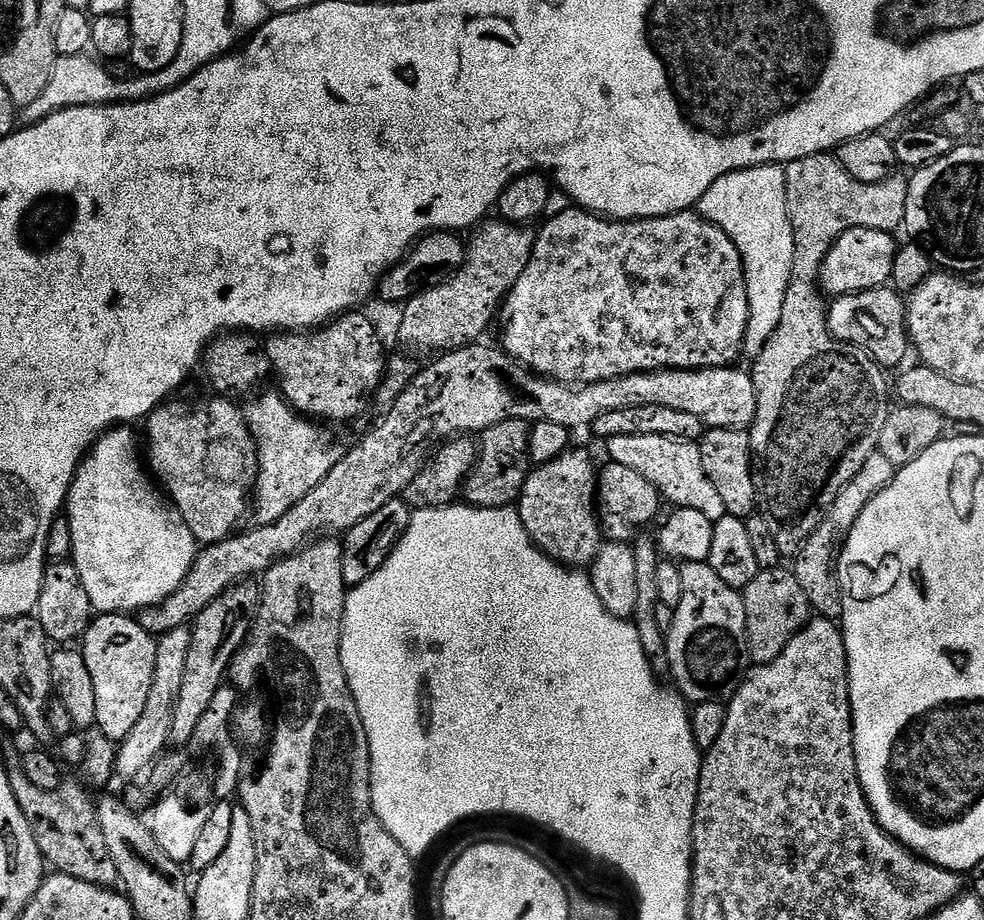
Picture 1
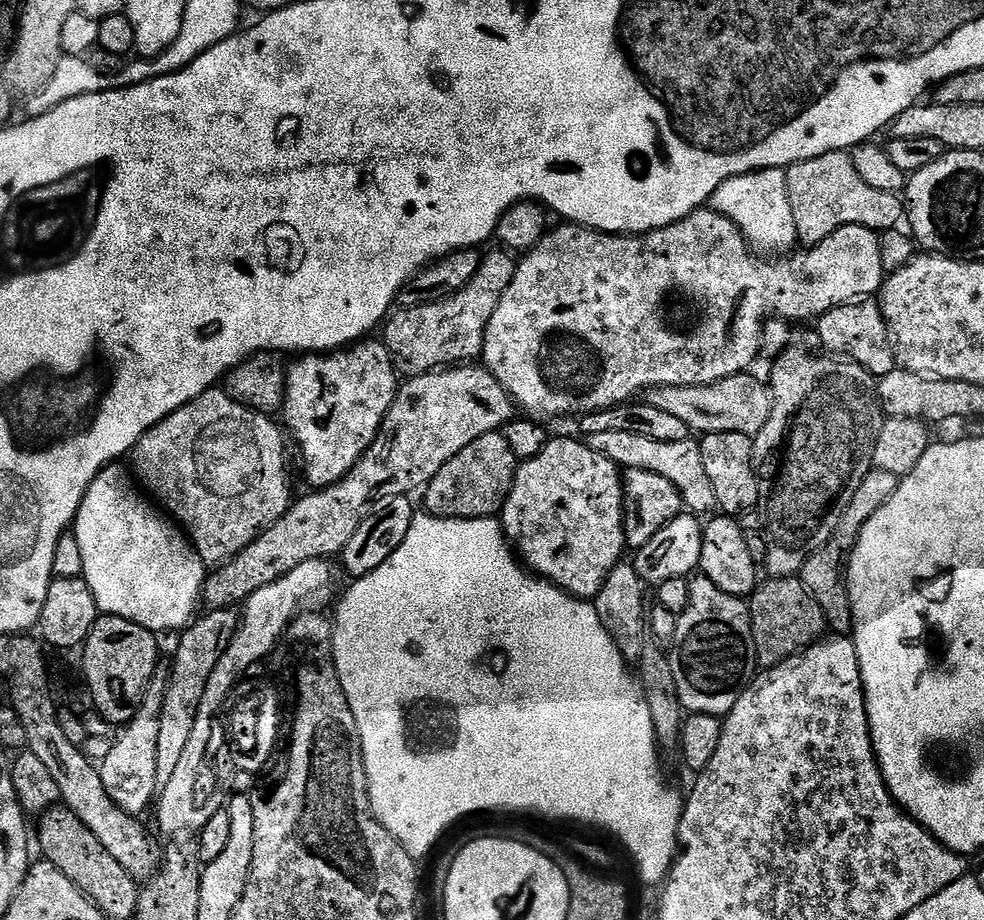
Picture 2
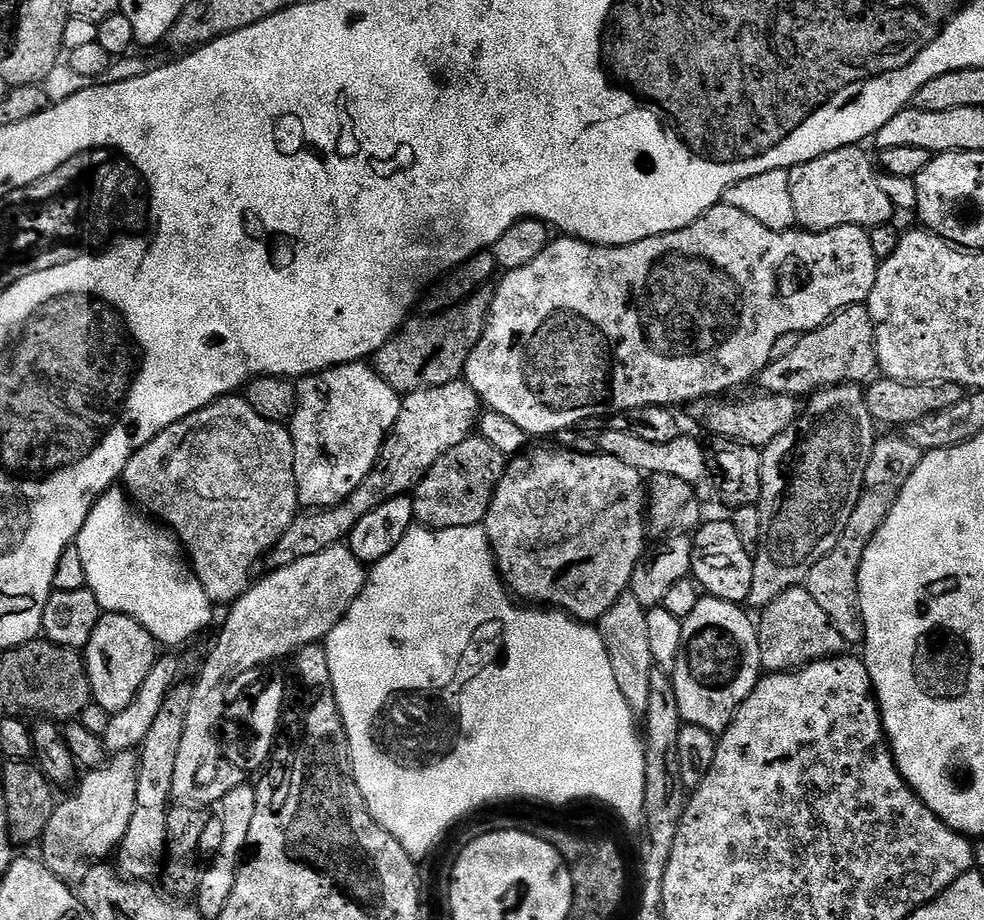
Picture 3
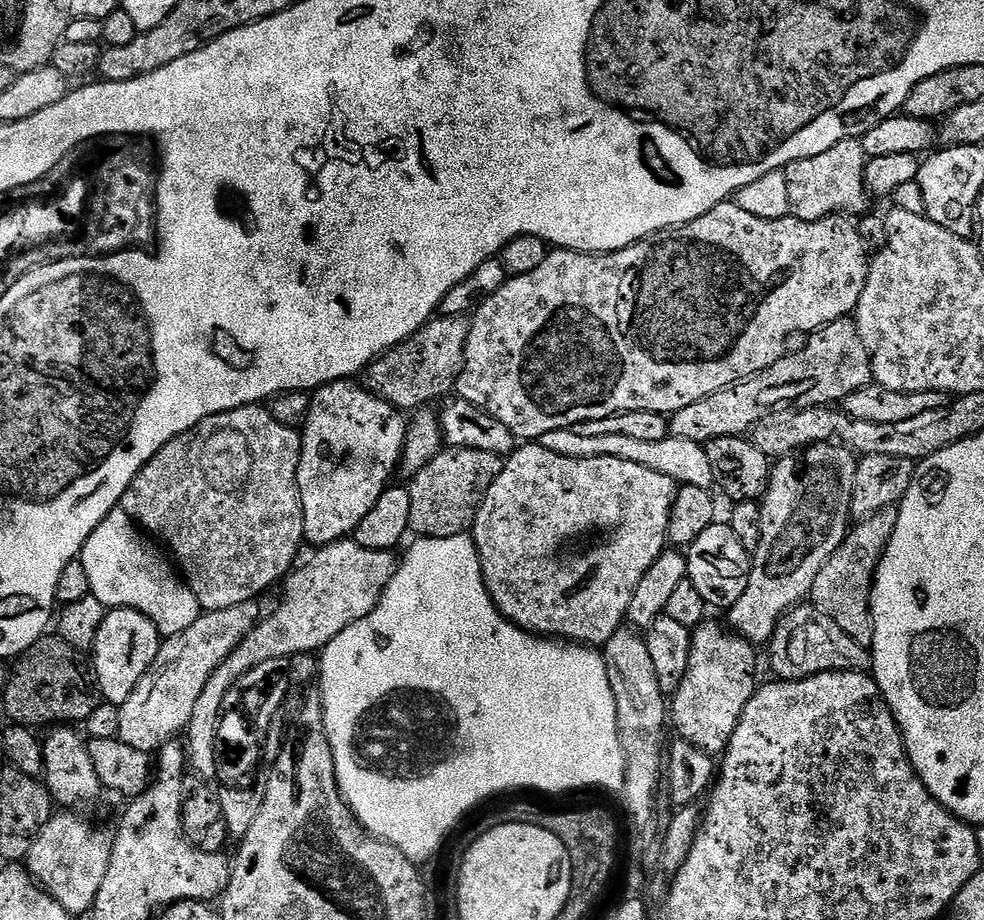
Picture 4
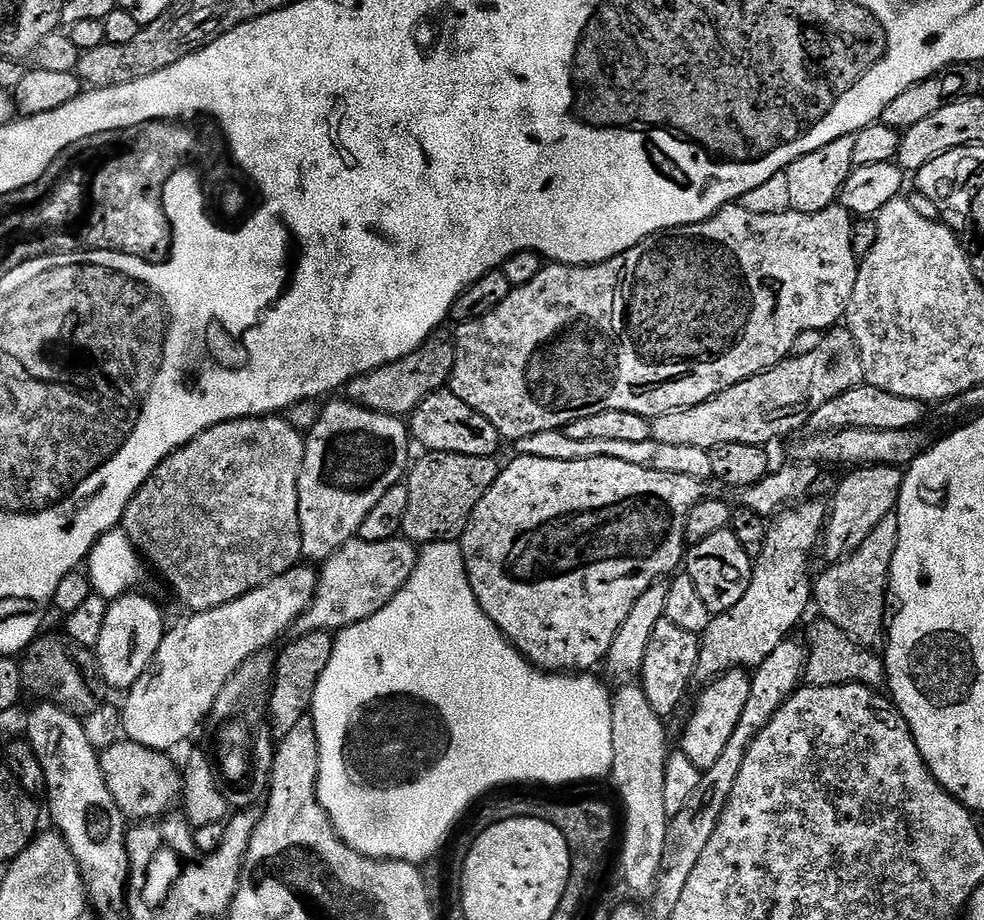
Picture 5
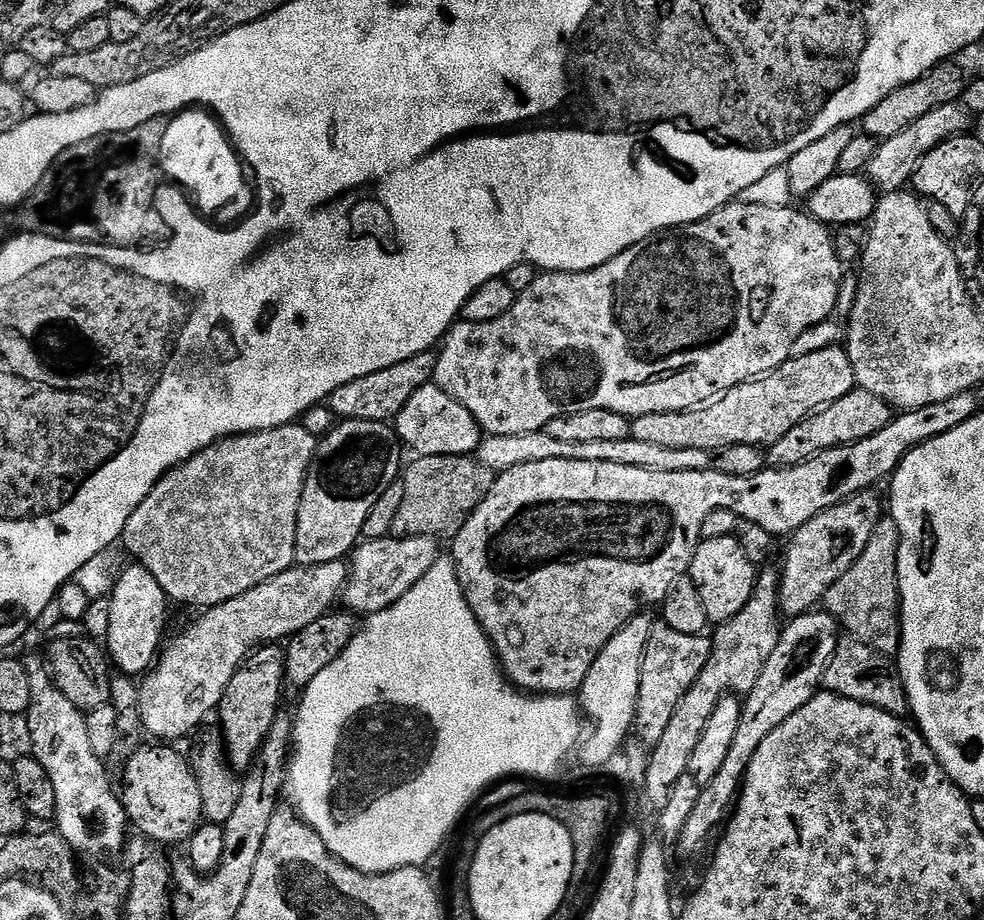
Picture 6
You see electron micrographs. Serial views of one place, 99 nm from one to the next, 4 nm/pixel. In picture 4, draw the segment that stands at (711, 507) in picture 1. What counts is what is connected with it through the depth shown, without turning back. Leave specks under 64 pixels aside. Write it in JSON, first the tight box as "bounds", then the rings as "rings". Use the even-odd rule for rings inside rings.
{"bounds":[538,428,715,489],"rings":[[[572,428],[550,430],[550,434],[542,434],[538,442],[550,454],[562,454],[562,458],[622,458],[626,462],[638,462],[638,466],[646,466],[646,470],[654,470],[658,474],[666,474],[666,478],[675,480],[677,485],[698,486],[711,489],[715,485],[714,469],[710,466],[710,458],[706,458],[704,445],[690,442],[686,438],[669,435],[662,442],[641,442],[634,438],[626,438],[622,434],[602,434],[594,438],[586,438],[586,434],[574,434]]]}

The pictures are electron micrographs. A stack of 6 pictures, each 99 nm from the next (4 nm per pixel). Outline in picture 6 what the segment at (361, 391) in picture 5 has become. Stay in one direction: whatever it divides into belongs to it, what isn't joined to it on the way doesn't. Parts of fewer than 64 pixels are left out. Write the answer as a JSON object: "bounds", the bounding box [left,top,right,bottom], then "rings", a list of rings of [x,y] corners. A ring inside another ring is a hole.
{"bounds":[326,350,436,422],"rings":[[[429,350],[422,354],[414,354],[406,358],[406,362],[394,362],[394,366],[386,366],[386,370],[374,370],[374,374],[366,374],[363,383],[370,386],[377,384],[378,387],[384,388],[375,396],[374,393],[368,392],[363,396],[353,385],[338,386],[328,397],[326,403],[329,408],[335,410],[343,419],[346,420],[365,420],[366,422],[392,422],[396,416],[406,406],[406,402],[414,397],[426,385],[433,383],[436,374],[436,357],[435,351]]]}

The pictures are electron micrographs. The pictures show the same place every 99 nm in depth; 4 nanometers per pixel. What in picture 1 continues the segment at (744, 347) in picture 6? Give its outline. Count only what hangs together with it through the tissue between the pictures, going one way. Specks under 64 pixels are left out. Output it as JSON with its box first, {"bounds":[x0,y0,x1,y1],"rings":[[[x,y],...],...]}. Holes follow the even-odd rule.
{"bounds":[502,206,898,386],"rings":[[[568,206],[565,212],[560,212],[557,216],[550,216],[543,221],[545,224],[538,228],[534,250],[530,254],[530,262],[526,262],[526,270],[522,270],[522,278],[518,278],[518,282],[512,287],[512,291],[509,292],[507,301],[502,308],[502,320],[504,316],[504,344],[502,343],[502,348],[513,360],[523,364],[525,368],[535,372],[538,376],[546,376],[549,380],[557,380],[560,384],[579,386],[581,384],[602,382],[610,378],[622,378],[626,374],[634,374],[635,372],[656,372],[659,368],[727,368],[739,361],[736,359],[741,359],[744,350],[744,339],[746,338],[746,326],[748,325],[748,291],[744,281],[744,259],[738,254],[731,238],[718,226],[714,226],[714,222],[710,222],[696,210],[675,212],[669,216],[655,216],[645,220],[613,220],[589,212],[586,208]],[[851,228],[834,242],[820,267],[820,287],[829,297],[849,296],[871,288],[885,287],[891,281],[898,249],[897,237],[873,228]]]}

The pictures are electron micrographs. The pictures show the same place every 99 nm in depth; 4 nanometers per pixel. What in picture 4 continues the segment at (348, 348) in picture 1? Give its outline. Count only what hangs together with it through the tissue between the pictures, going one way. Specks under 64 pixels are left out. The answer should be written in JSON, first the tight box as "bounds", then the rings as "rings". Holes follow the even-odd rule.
{"bounds":[298,379,409,546],"rings":[[[351,379],[335,380],[332,384],[324,384],[322,387],[315,389],[311,393],[312,401],[310,402],[310,414],[306,418],[302,435],[300,437],[300,461],[298,462],[298,490],[300,491],[300,501],[302,502],[302,518],[304,519],[304,539],[312,546],[323,546],[333,544],[335,540],[343,540],[351,537],[355,533],[358,522],[374,510],[374,502],[382,498],[384,491],[393,483],[392,475],[397,475],[400,467],[400,461],[404,455],[404,443],[408,433],[409,421],[401,409],[395,408],[392,404],[386,404],[382,398],[378,398],[373,392],[368,392],[359,383]]]}

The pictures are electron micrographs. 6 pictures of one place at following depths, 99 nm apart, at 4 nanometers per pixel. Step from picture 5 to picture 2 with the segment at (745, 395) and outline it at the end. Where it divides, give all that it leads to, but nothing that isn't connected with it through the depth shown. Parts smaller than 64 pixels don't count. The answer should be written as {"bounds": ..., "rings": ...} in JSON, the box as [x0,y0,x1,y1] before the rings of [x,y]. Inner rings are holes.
{"bounds":[819,298,898,378],"rings":[[[864,298],[859,302],[831,308],[824,316],[819,317],[819,324],[820,344],[824,347],[821,349],[841,358],[858,361],[877,378],[890,374],[897,368],[898,357],[888,334],[888,323],[885,322],[884,312],[875,299]]]}

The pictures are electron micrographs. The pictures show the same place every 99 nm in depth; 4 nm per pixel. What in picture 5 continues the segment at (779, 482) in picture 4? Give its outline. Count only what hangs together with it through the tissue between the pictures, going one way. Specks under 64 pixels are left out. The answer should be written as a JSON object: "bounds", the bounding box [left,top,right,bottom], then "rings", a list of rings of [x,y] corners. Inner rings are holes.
{"bounds":[693,499,829,686],"rings":[[[805,499],[783,509],[769,523],[766,546],[752,565],[750,586],[738,606],[713,615],[710,626],[700,636],[700,657],[694,670],[693,685],[703,686],[720,679],[726,672],[755,670],[784,640],[793,635],[792,627],[804,616],[814,600],[812,551],[822,544],[829,505],[820,500]]]}

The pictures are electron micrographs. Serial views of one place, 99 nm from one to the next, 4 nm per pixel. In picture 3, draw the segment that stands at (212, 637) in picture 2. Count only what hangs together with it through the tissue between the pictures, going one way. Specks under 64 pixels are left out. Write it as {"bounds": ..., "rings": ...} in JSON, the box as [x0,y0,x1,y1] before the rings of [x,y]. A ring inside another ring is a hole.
{"bounds":[118,683,192,882],"rings":[[[177,683],[166,694],[166,702],[162,702],[162,710],[158,718],[154,718],[154,726],[150,726],[144,743],[138,749],[140,770],[138,772],[138,798],[134,806],[134,818],[130,818],[130,826],[126,826],[126,834],[118,849],[121,876],[137,882],[148,882],[152,875],[161,871],[166,855],[166,822],[168,810],[173,803],[172,787],[174,786],[174,765],[178,762],[178,749],[182,743],[182,733],[186,731],[186,713],[192,697],[192,684]]]}

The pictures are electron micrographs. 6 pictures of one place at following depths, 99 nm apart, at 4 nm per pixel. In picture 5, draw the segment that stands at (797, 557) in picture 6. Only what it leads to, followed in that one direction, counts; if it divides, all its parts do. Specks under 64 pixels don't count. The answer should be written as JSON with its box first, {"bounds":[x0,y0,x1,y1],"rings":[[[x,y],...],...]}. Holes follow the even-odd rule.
{"bounds":[822,464,904,562],"rings":[[[876,464],[868,467],[853,467],[852,472],[836,488],[836,497],[830,500],[828,522],[824,525],[822,553],[828,562],[845,560],[852,556],[866,538],[882,522],[882,518],[893,515],[900,501],[904,485],[904,472],[895,464]]]}

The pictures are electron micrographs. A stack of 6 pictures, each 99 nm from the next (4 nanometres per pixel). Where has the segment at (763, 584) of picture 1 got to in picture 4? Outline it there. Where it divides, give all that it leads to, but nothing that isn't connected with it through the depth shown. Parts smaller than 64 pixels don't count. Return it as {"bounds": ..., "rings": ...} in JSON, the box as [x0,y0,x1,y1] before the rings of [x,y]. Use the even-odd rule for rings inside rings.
{"bounds":[766,602,872,680],"rings":[[[811,602],[799,604],[783,616],[766,645],[766,651],[768,664],[776,675],[773,677],[780,680],[805,680],[827,672],[868,672],[872,667],[871,651],[858,646],[850,634],[845,634]]]}

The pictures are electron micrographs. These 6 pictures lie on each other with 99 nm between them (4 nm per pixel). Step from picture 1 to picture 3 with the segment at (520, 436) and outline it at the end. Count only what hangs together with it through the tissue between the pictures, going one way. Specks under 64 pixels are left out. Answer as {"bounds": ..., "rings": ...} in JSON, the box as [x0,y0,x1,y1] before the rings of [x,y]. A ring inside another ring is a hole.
{"bounds":[411,434,506,530],"rings":[[[478,434],[464,440],[454,450],[442,454],[438,462],[420,479],[411,493],[415,523],[436,530],[480,526],[488,516],[490,502],[504,477],[506,458]]]}

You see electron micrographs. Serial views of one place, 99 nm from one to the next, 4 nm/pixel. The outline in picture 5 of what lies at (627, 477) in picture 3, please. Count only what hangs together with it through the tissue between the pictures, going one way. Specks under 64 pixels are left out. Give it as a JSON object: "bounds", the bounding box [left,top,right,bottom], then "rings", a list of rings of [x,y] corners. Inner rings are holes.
{"bounds":[458,456,705,674],"rings":[[[516,456],[507,465],[501,467],[498,478],[490,490],[474,506],[474,514],[466,526],[464,535],[458,543],[464,555],[466,574],[470,578],[470,586],[474,590],[474,598],[478,598],[478,606],[498,626],[498,630],[519,652],[529,660],[535,668],[546,672],[584,674],[596,663],[603,661],[614,642],[616,632],[626,622],[634,602],[650,590],[657,582],[671,577],[676,568],[685,563],[686,541],[684,531],[688,515],[694,506],[705,499],[705,485],[701,481],[690,478],[686,474],[662,474],[658,470],[646,470],[642,466],[630,466],[630,462],[618,462],[618,458],[586,458],[578,462],[553,462],[550,458],[530,458]]]}

